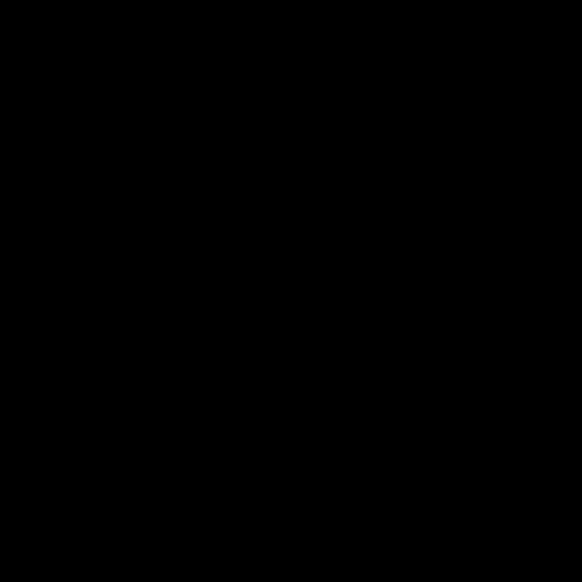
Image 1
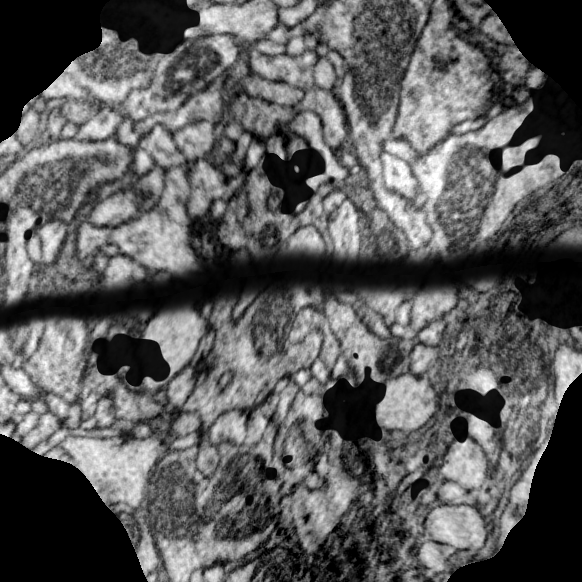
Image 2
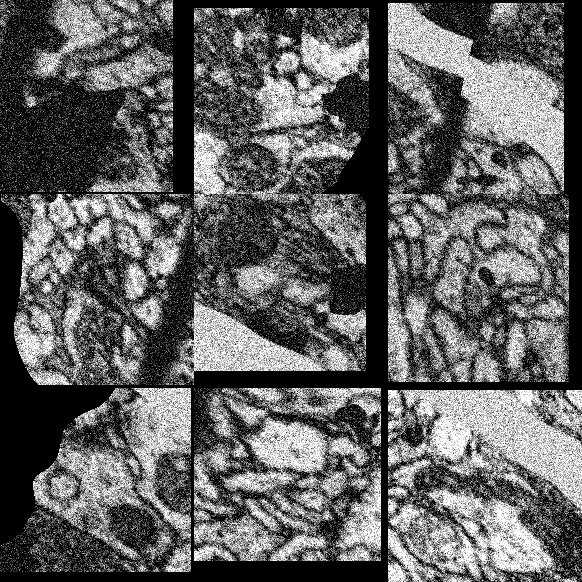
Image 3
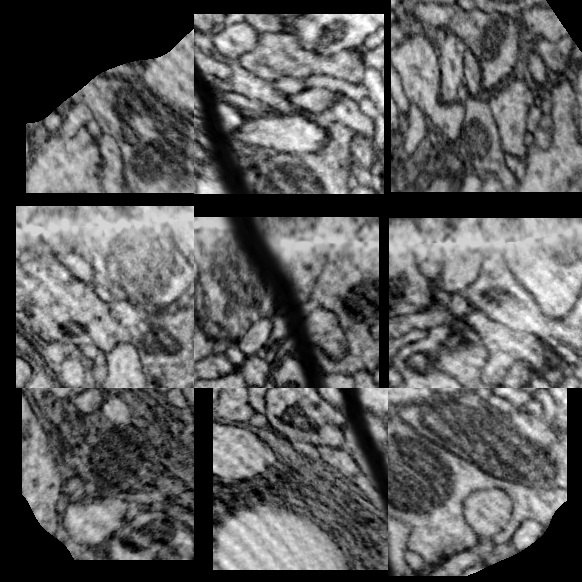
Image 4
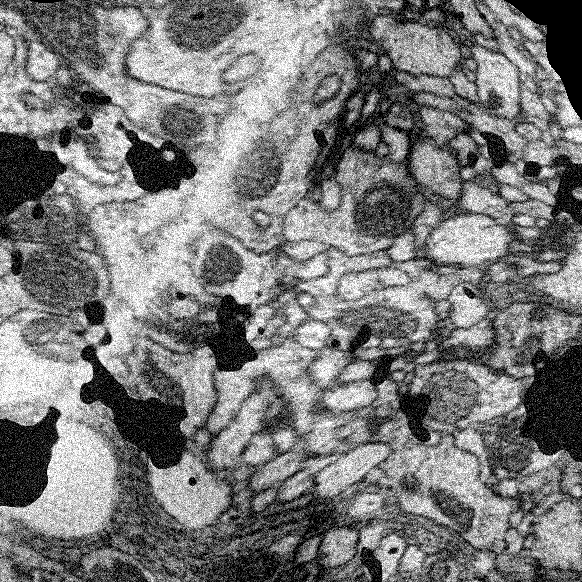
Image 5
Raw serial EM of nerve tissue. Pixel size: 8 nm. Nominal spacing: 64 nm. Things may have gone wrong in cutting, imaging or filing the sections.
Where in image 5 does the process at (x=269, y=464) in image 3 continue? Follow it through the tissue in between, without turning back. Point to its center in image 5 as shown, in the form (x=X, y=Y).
(x=467, y=240)

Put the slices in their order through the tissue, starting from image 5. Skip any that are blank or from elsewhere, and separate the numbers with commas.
5, 4, 3, 2

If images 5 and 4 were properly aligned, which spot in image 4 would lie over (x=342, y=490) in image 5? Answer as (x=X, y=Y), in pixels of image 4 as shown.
(x=108, y=384)

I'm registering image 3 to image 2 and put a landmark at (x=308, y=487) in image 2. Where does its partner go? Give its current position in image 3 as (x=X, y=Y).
(x=481, y=544)

